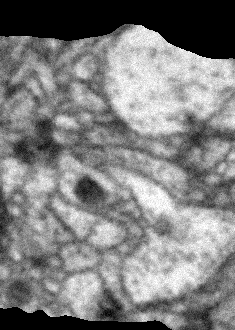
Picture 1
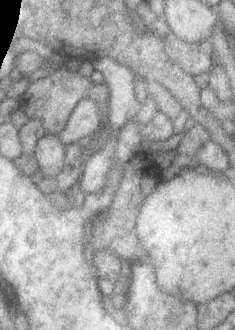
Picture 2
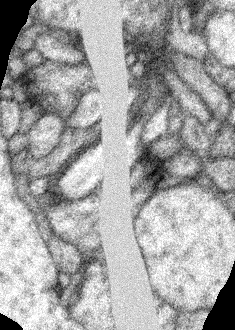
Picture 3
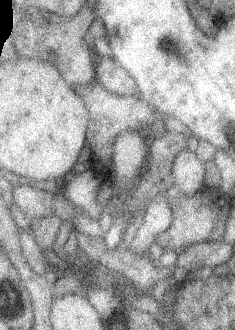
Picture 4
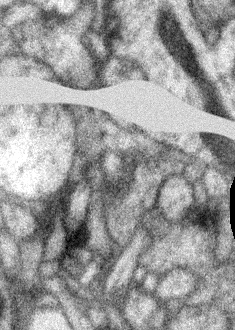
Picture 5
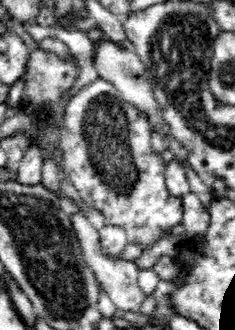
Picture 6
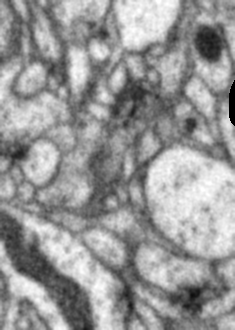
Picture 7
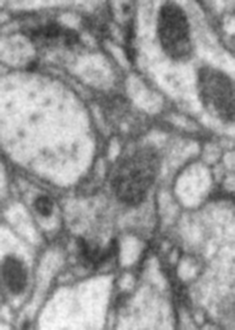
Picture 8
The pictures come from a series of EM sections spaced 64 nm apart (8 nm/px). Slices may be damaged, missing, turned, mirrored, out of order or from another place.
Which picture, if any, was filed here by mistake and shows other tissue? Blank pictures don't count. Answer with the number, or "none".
6

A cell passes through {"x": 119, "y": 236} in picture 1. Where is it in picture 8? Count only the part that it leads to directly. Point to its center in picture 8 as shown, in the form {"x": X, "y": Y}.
{"x": 198, "y": 184}

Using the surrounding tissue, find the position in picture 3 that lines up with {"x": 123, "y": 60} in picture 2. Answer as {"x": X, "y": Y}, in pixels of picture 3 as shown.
{"x": 164, "y": 62}

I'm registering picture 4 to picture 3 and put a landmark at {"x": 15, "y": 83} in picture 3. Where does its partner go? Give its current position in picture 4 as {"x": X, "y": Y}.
{"x": 234, "y": 202}

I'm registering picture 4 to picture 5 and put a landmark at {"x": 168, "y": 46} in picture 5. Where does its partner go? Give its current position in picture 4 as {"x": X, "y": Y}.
{"x": 170, "y": 57}

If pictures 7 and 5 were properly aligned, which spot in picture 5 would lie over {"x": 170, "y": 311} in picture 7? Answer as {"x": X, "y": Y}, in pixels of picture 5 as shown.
{"x": 74, "y": 19}

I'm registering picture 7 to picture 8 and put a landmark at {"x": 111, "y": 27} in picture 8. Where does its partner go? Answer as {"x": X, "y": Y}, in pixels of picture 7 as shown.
{"x": 136, "y": 307}

